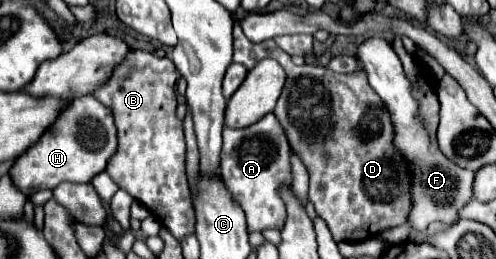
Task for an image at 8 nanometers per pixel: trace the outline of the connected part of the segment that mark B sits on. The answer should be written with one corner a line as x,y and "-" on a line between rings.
129,50
113,68
111,78
93,90
93,96
113,112
117,126
119,146
107,162
107,174
181,240
195,232
195,212
185,172
183,124
175,116
177,78
177,68
167,56
159,58
145,50

